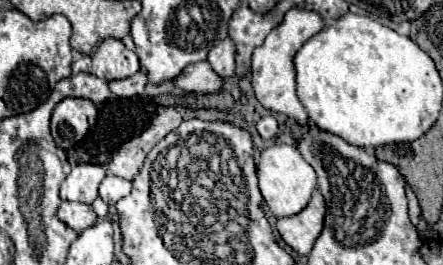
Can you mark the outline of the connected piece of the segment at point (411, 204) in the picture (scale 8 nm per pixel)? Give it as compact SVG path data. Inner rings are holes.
M406 187L406 195L408 195L408 209L410 209L410 221L414 225L418 225L418 217L420 217L420 207L418 207L418 199L412 193L410 187Z

